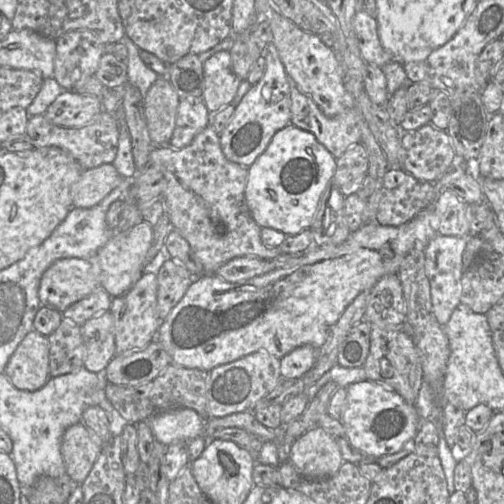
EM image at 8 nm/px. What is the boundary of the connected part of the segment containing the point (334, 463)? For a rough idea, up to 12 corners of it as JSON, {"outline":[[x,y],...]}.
{"outline":[[322,428],[297,438],[288,460],[309,479],[332,477],[344,462]]}

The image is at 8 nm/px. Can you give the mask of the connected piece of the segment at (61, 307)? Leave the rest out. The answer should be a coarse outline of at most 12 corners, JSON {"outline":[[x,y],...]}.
{"outline":[[84,258],[43,273],[41,306],[63,312],[100,287]]}

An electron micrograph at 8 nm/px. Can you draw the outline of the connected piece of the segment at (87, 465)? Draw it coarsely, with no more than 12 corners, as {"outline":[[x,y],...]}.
{"outline":[[81,422],[62,437],[68,476],[82,484],[101,446]]}

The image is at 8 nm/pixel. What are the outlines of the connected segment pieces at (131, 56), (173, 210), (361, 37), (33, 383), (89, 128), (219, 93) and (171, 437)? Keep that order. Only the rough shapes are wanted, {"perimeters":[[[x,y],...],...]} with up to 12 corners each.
{"perimeters":[[[124,36],[128,82],[144,99],[159,76],[140,57],[140,49]],[[210,126],[187,146],[154,147],[161,200],[204,274],[261,240],[248,167]],[[363,8],[354,29],[361,56],[381,67],[394,60],[380,42],[376,18]],[[32,330],[4,374],[36,391],[50,378],[48,337]],[[102,111],[66,128],[30,116],[34,148],[58,147],[83,170],[111,164],[119,126]],[[229,51],[203,63],[210,112],[229,105],[241,83]],[[193,409],[153,415],[155,440],[169,446],[204,435]]]}

